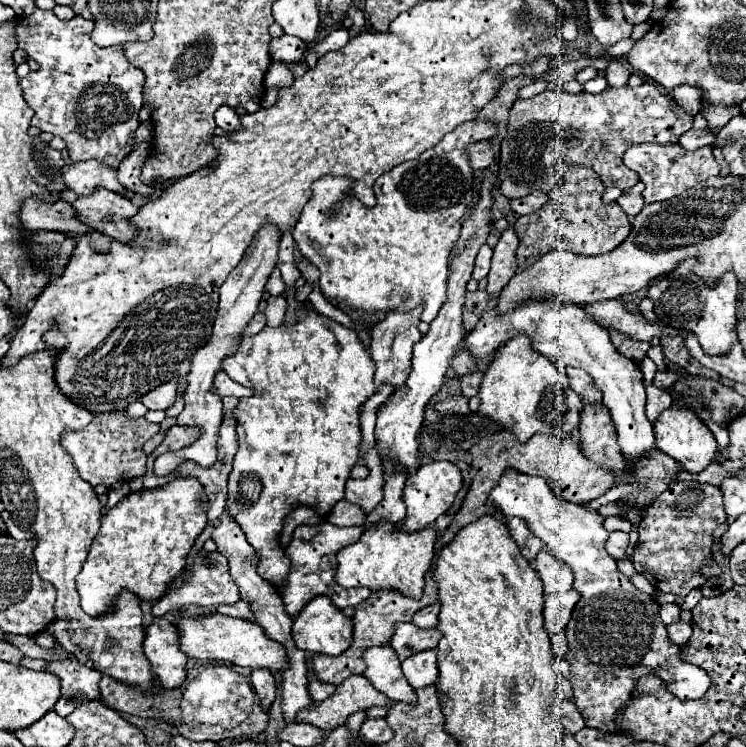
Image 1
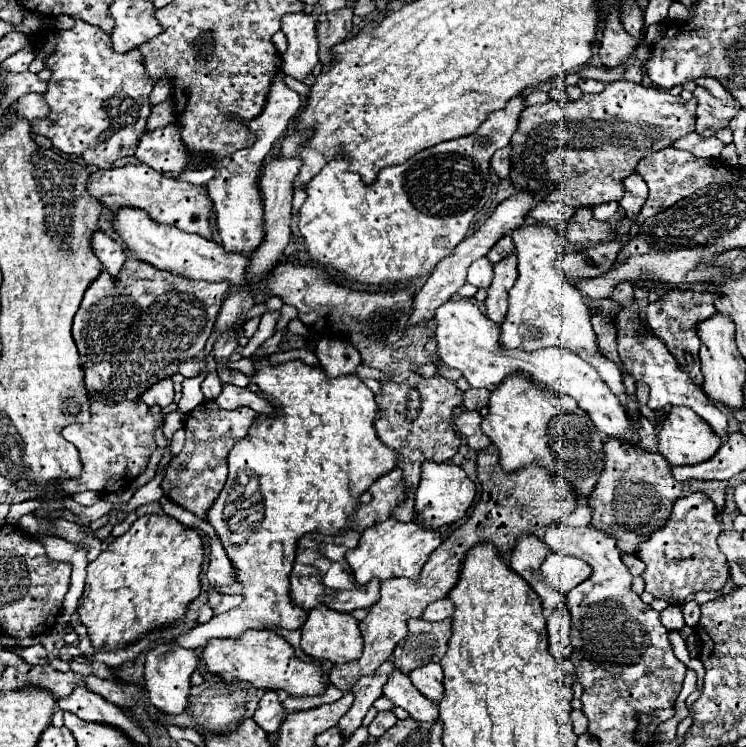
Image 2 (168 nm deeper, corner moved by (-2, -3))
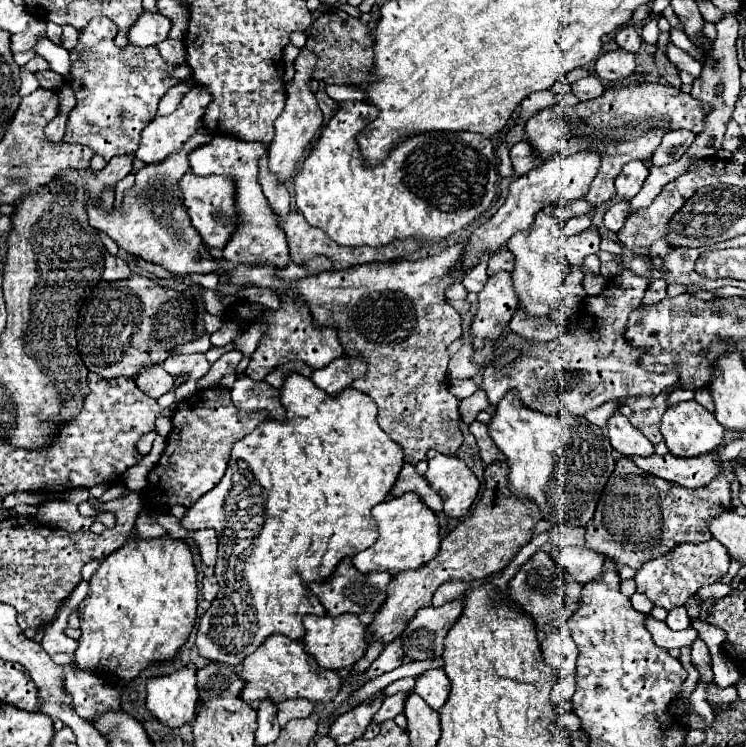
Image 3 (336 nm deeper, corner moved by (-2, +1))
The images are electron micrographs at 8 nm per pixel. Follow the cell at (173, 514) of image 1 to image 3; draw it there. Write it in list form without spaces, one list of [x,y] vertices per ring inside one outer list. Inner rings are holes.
[[[168,534],[148,540],[128,540],[122,548],[104,558],[100,568],[90,578],[90,592],[80,608],[82,636],[74,654],[74,666],[92,674],[110,672],[114,678],[128,682],[136,678],[150,662],[174,658],[194,628],[196,600],[198,574],[192,562],[190,546],[184,540],[170,538]]]

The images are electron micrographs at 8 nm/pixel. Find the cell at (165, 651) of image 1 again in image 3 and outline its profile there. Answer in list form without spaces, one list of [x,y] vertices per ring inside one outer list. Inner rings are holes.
[[[182,666],[172,674],[148,678],[146,706],[166,726],[178,728],[196,716],[196,668]]]

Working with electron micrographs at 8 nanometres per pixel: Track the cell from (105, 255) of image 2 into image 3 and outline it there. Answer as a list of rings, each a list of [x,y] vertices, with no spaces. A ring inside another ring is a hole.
[[[106,254],[106,270],[104,270],[106,280],[122,280],[122,278],[128,278],[130,274],[132,274],[132,270],[122,258]]]

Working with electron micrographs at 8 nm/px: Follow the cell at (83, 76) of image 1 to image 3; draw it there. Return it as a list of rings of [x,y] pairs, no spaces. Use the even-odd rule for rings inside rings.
[[[96,16],[88,22],[88,26],[80,32],[78,44],[70,50],[70,72],[68,72],[68,86],[74,90],[76,96],[76,106],[68,116],[66,122],[66,134],[64,134],[64,142],[70,144],[84,144],[88,148],[94,150],[94,154],[100,154],[104,160],[112,160],[114,156],[122,156],[122,154],[132,154],[138,150],[138,142],[140,142],[140,132],[144,130],[144,126],[148,126],[148,122],[156,116],[156,108],[160,98],[166,94],[166,90],[174,84],[178,84],[178,80],[168,78],[168,72],[174,68],[170,64],[166,64],[158,52],[156,46],[126,46],[126,48],[118,48],[114,46],[114,22],[110,22],[104,16]]]

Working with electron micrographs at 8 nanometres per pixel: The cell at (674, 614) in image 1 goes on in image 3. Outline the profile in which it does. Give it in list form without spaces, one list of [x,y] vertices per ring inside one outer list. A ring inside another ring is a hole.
[[[678,606],[678,608],[670,610],[668,612],[668,618],[666,618],[666,624],[672,630],[684,630],[684,628],[688,628],[690,626],[690,616],[688,616],[686,608],[684,606]]]

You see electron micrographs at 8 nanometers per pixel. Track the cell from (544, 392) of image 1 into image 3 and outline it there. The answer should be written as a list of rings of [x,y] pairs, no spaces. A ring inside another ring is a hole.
[[[512,390],[506,392],[506,396],[498,402],[492,422],[488,424],[488,432],[494,444],[500,448],[500,452],[506,456],[510,468],[508,474],[510,492],[534,500],[540,506],[544,520],[552,522],[554,526],[560,524],[586,526],[592,520],[598,498],[614,470],[612,446],[598,426],[590,424],[584,416],[560,416],[560,414],[544,414],[532,410],[524,406],[518,392]]]

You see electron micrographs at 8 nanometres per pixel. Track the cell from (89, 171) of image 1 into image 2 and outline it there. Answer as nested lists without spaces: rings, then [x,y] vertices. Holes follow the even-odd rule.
[[[128,164],[124,168],[98,170],[90,174],[88,190],[112,212],[116,212],[118,208],[142,208],[150,214],[150,218],[162,224],[172,224],[184,232],[198,234],[208,240],[214,238],[210,224],[210,214],[214,212],[214,206],[210,204],[210,196],[204,186],[194,186],[184,180],[166,178],[160,172],[146,168],[144,164]]]

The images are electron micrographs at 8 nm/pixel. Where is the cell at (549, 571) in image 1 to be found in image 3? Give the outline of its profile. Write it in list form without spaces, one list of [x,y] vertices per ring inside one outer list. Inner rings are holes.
[[[570,546],[570,548],[556,548],[550,552],[550,556],[568,570],[568,574],[580,582],[586,584],[602,574],[602,564],[606,560],[604,554],[598,554],[584,546]]]

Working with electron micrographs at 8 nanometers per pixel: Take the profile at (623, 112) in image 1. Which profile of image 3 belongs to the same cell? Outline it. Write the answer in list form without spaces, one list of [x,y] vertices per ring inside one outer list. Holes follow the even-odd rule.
[[[626,80],[622,84],[616,84],[612,88],[608,88],[602,96],[586,100],[586,102],[578,102],[576,106],[564,106],[562,102],[554,104],[552,108],[544,108],[536,114],[532,114],[524,126],[524,134],[526,134],[526,142],[532,146],[534,154],[538,158],[552,158],[558,154],[576,154],[576,152],[596,152],[602,158],[602,166],[596,174],[596,178],[592,180],[584,200],[590,202],[592,206],[600,206],[606,204],[608,200],[612,200],[612,196],[616,194],[614,188],[614,178],[622,172],[622,166],[630,160],[650,160],[652,154],[656,152],[662,136],[670,130],[678,130],[678,128],[686,128],[692,130],[694,134],[702,132],[704,122],[702,118],[706,116],[706,112],[710,112],[708,104],[702,104],[698,100],[694,100],[690,94],[672,88],[668,84],[656,84],[656,82],[634,82],[634,80]]]

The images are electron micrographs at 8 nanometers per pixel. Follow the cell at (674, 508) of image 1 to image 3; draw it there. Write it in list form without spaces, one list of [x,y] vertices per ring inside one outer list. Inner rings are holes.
[[[708,540],[702,544],[676,544],[670,552],[664,556],[646,562],[636,572],[636,586],[638,592],[644,592],[654,606],[662,606],[666,610],[672,610],[676,606],[684,606],[684,602],[704,584],[720,582],[728,574],[730,558],[726,552],[726,546],[718,544],[718,540]]]

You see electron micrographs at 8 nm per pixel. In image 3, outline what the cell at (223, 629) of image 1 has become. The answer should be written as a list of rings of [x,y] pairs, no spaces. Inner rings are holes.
[[[282,634],[268,636],[256,652],[246,656],[242,664],[238,666],[238,676],[244,680],[244,688],[240,692],[240,698],[250,700],[264,700],[270,698],[274,702],[282,702],[288,698],[308,698],[314,702],[328,702],[332,700],[340,690],[340,676],[334,670],[324,670],[316,664],[314,656],[310,656],[300,642],[290,640]]]

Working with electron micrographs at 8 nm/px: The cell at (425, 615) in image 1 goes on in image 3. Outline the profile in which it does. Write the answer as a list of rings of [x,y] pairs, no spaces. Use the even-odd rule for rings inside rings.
[[[452,582],[452,584],[442,584],[432,598],[432,606],[444,606],[456,598],[462,596],[462,592],[466,592],[470,584],[468,582]]]

